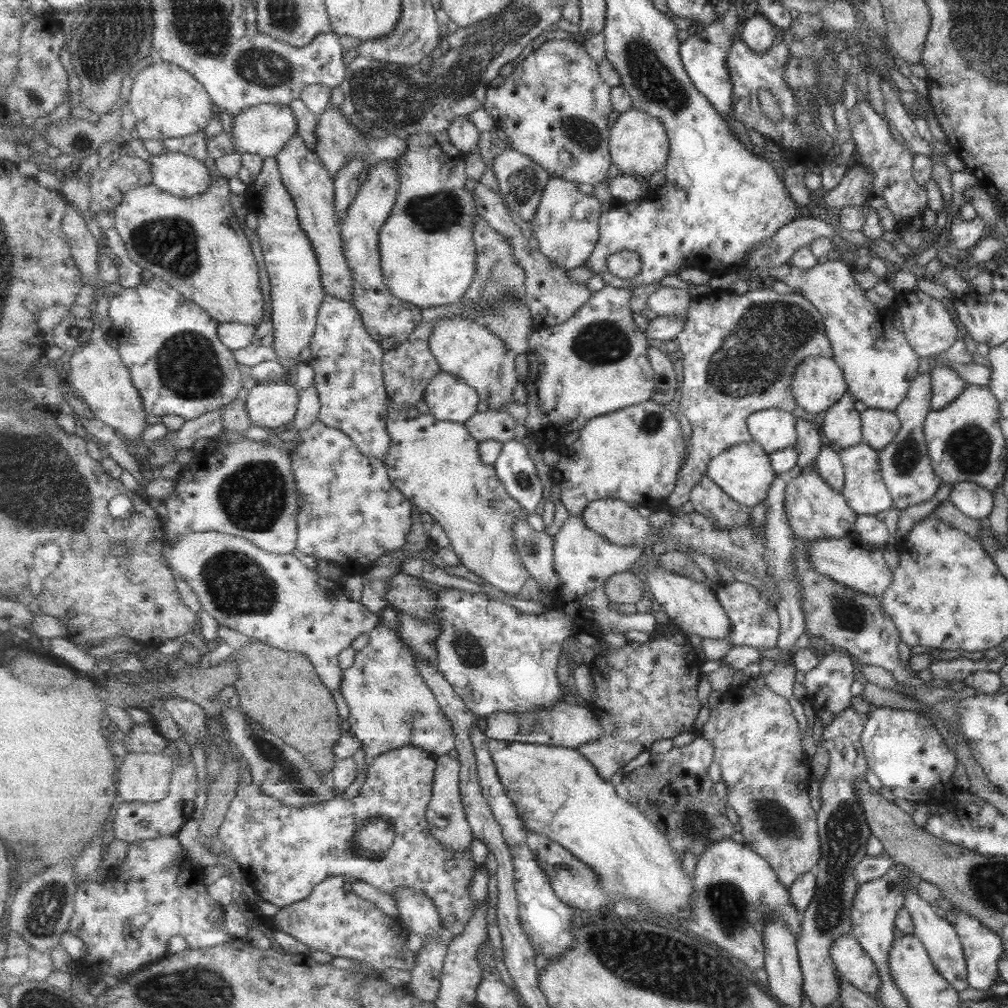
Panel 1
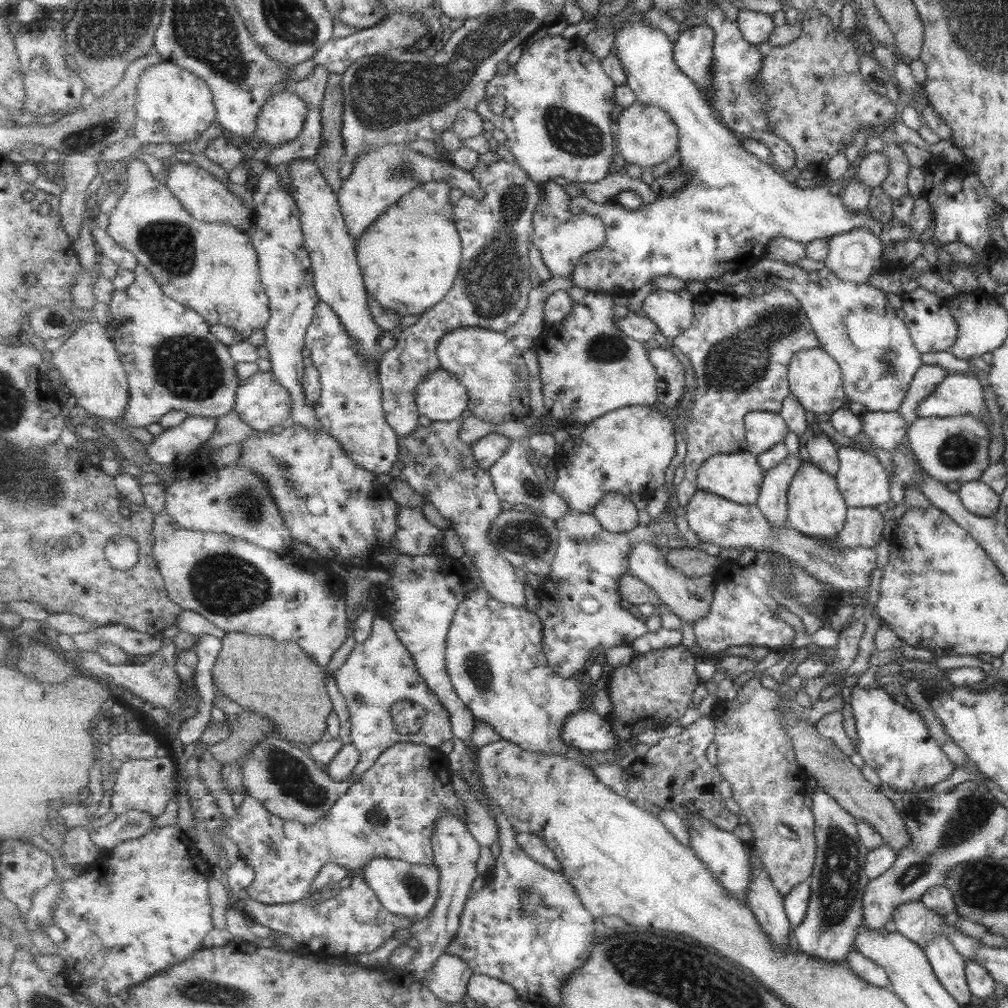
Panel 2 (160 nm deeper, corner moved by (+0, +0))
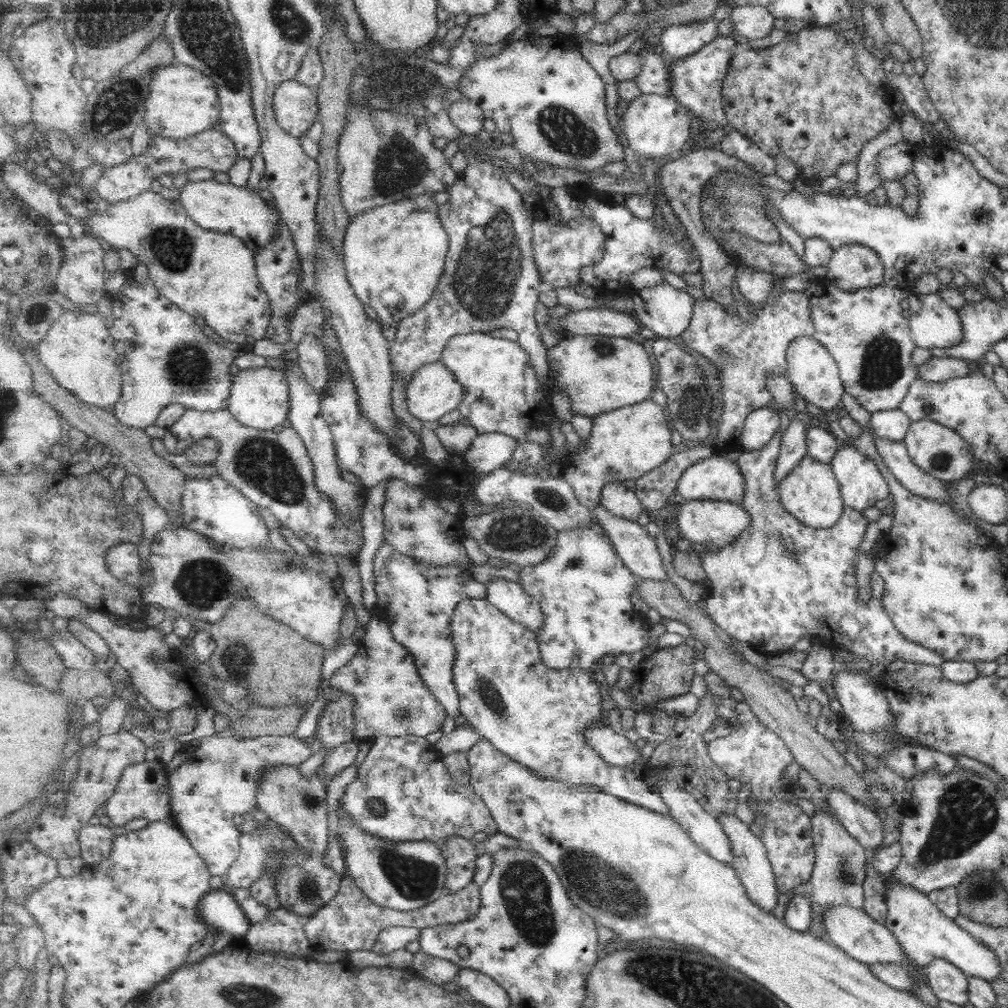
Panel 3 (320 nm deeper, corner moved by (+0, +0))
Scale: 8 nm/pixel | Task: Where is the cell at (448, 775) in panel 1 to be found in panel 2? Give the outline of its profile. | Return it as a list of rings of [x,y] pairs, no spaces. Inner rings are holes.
[[[446,812],[434,828],[432,845],[435,852],[434,862],[440,869],[440,895],[434,909],[423,921],[417,921],[409,930],[419,942],[418,955],[405,968],[418,980],[426,984],[426,976],[430,973],[438,958],[446,953],[447,947],[457,936],[461,926],[465,902],[470,897],[472,884],[480,876],[478,874],[478,860],[482,846],[468,829],[465,820]]]

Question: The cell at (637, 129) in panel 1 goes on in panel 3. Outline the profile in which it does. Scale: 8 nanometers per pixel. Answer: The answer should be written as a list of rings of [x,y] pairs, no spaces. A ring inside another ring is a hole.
[[[642,94],[633,102],[625,112],[624,133],[629,147],[637,156],[643,158],[663,158],[673,155],[675,152],[685,153],[688,145],[694,139],[692,132],[693,121],[688,116],[685,108],[671,97],[658,94]]]

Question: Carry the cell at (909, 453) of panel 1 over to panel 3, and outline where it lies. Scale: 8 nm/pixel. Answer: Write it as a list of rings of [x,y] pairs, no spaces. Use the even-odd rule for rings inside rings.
[[[931,357],[916,369],[916,378],[929,382],[941,382],[968,374],[969,366],[955,357]]]

